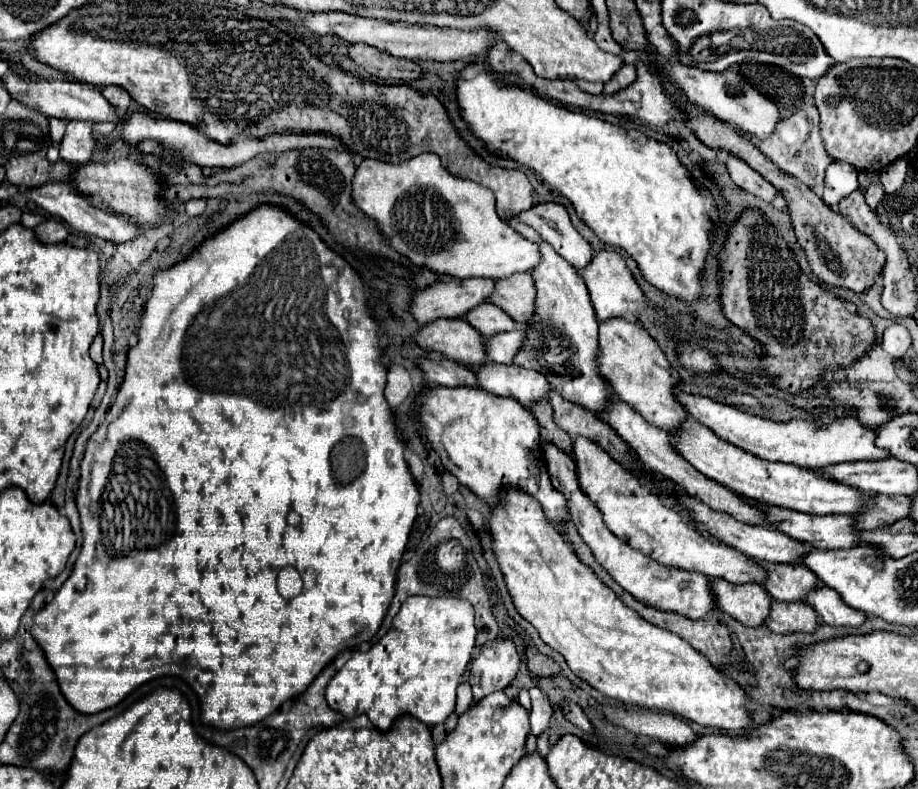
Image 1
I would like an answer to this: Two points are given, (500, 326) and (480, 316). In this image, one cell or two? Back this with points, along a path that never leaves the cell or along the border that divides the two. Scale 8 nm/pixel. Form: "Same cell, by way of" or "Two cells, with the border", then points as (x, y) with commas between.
Same cell, by way of (498, 316)

